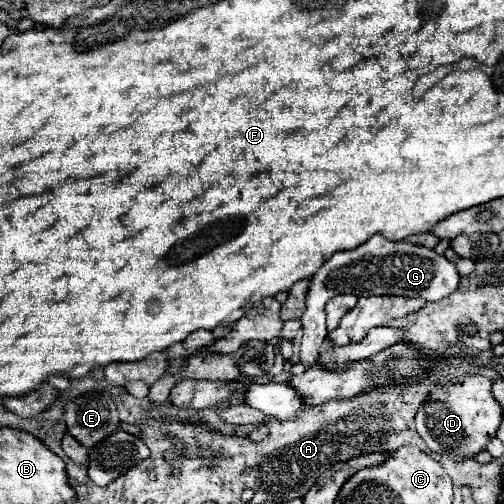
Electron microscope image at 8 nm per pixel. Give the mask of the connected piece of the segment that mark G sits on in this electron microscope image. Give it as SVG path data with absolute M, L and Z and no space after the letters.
M373 235L367 243L349 249L337 251L317 273L311 277L307 291L305 313L301 315L303 339L301 339L301 363L311 367L317 363L319 347L327 337L325 303L335 297L351 291L357 297L369 295L401 295L401 297L423 297L427 301L439 301L447 297L457 287L457 269L443 255L433 249L409 245L405 241L389 241L381 235Z

